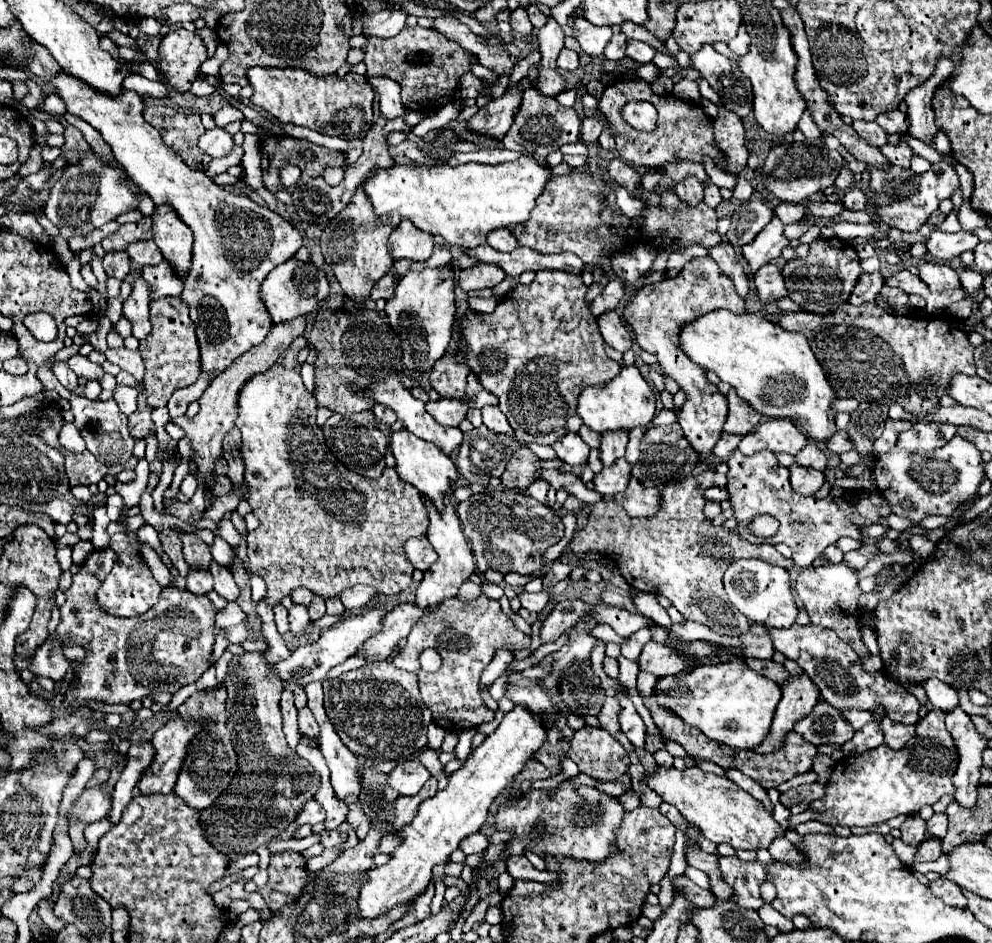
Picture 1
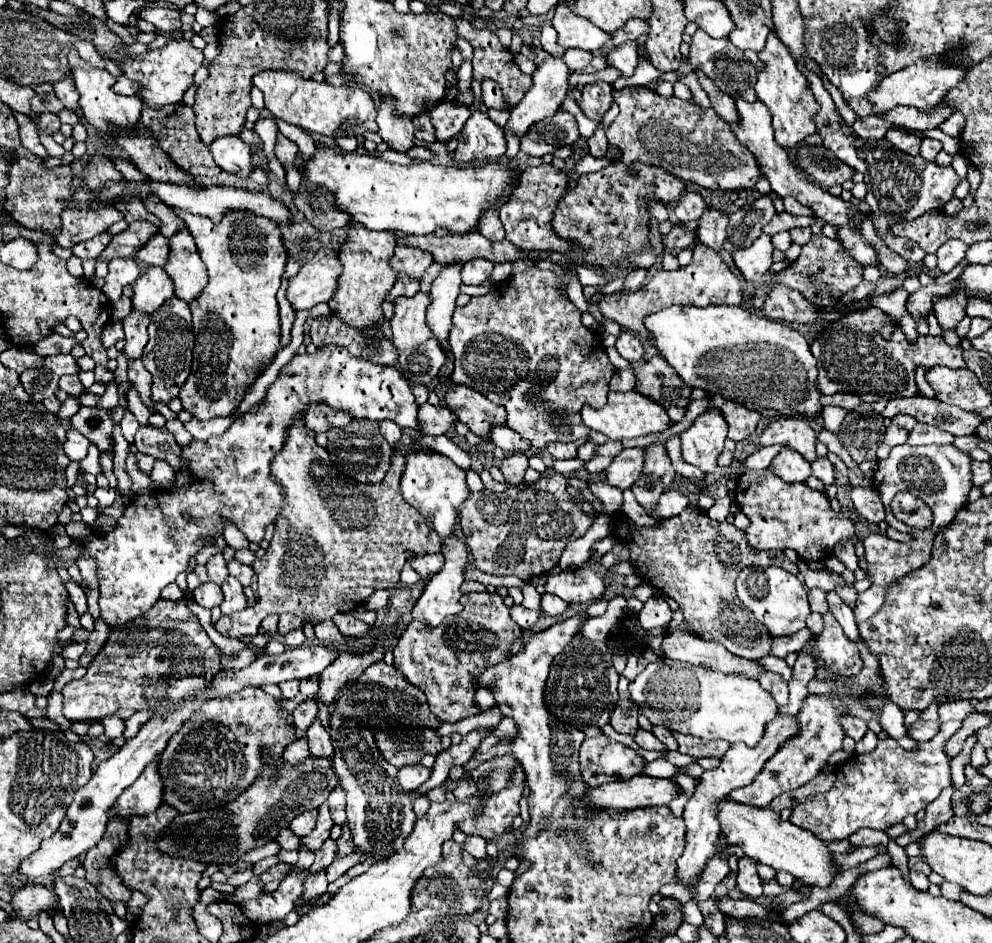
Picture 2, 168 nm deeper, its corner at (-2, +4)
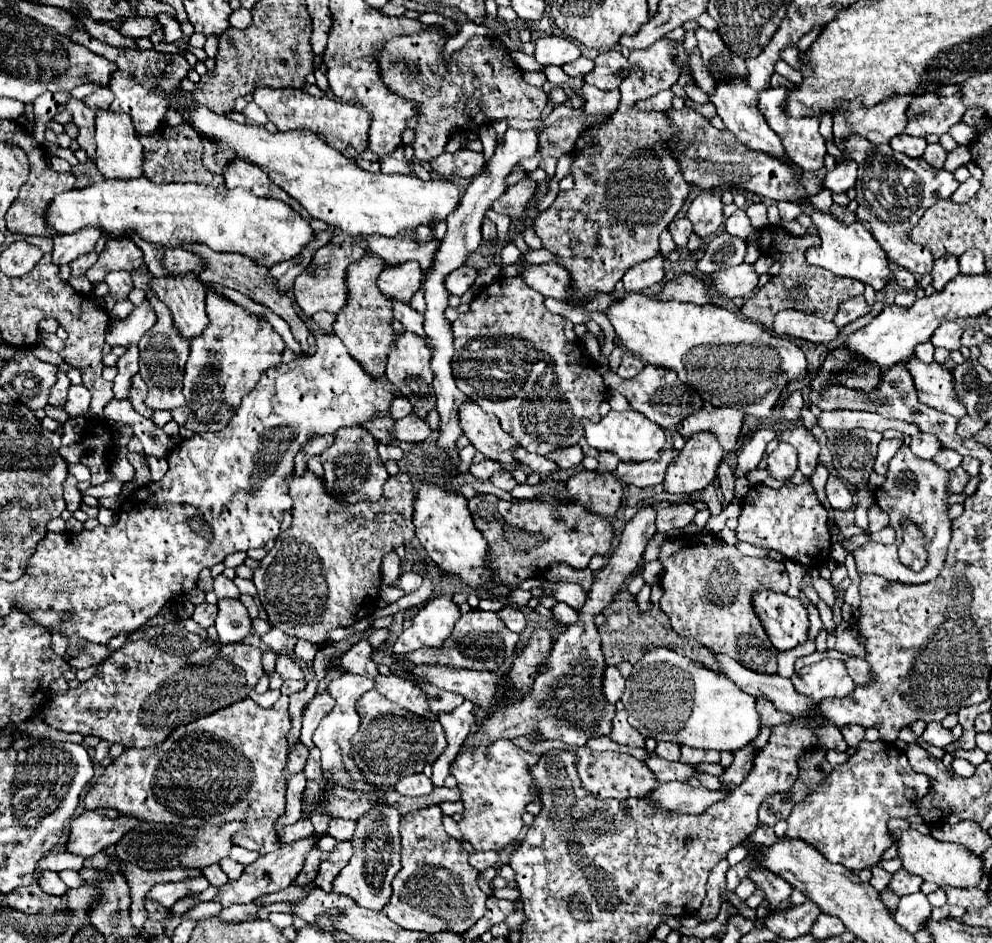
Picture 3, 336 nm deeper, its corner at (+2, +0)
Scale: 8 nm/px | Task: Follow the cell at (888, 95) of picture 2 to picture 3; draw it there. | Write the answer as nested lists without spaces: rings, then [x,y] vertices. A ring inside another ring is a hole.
[[[911,93],[907,97],[891,97],[873,107],[863,107],[859,101],[843,105],[839,113],[833,115],[833,135],[837,145],[843,149],[841,139],[855,131],[871,143],[889,143],[891,137],[903,133],[907,125],[907,105],[913,101]]]

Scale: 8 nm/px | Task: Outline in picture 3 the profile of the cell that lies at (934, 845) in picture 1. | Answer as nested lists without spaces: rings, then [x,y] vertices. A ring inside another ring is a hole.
[[[903,867],[893,875],[891,883],[889,883],[889,889],[897,895],[907,895],[907,893],[915,893],[919,891],[923,879],[921,877],[915,877],[911,873],[907,873]]]

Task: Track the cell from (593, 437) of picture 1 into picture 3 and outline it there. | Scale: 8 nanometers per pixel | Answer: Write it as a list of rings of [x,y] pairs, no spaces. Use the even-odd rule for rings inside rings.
[[[599,451],[597,455],[597,461],[599,461],[599,471],[613,471],[619,463],[619,457],[611,451]]]

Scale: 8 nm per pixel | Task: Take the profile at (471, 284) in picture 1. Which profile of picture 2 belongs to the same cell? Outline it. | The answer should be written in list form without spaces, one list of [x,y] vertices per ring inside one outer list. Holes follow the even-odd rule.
[[[475,259],[475,261],[467,261],[461,269],[461,277],[465,285],[481,285],[483,281],[489,279],[493,271],[493,263],[491,261],[483,261],[483,259]]]

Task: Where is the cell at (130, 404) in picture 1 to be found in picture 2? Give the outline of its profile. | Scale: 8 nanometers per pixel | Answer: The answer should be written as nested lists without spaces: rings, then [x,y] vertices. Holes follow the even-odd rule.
[[[131,411],[125,413],[125,417],[123,417],[123,421],[121,421],[121,429],[123,429],[125,439],[131,443],[133,437],[135,437],[135,433],[137,433],[137,429],[139,429],[139,423],[137,423],[137,419],[135,419],[135,415],[133,415]]]

